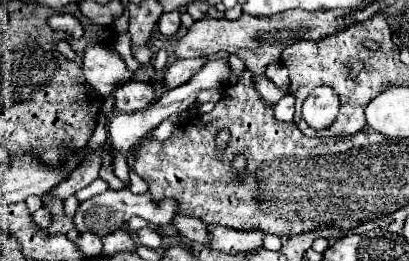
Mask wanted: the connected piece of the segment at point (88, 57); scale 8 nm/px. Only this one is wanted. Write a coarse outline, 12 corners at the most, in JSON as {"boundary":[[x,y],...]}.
{"boundary":[[105,46],[81,56],[85,80],[103,96],[131,78],[121,56]]}

